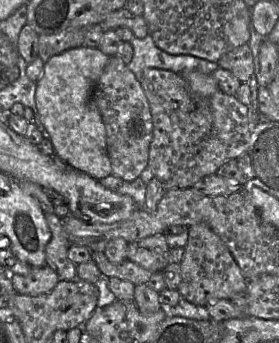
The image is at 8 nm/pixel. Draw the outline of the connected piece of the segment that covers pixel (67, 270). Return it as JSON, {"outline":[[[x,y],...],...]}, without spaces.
{"outline":[[[55,213],[47,214],[46,219],[51,232],[45,249],[47,265],[58,274],[60,281],[78,280],[77,265],[68,257],[70,244],[62,219]]]}

